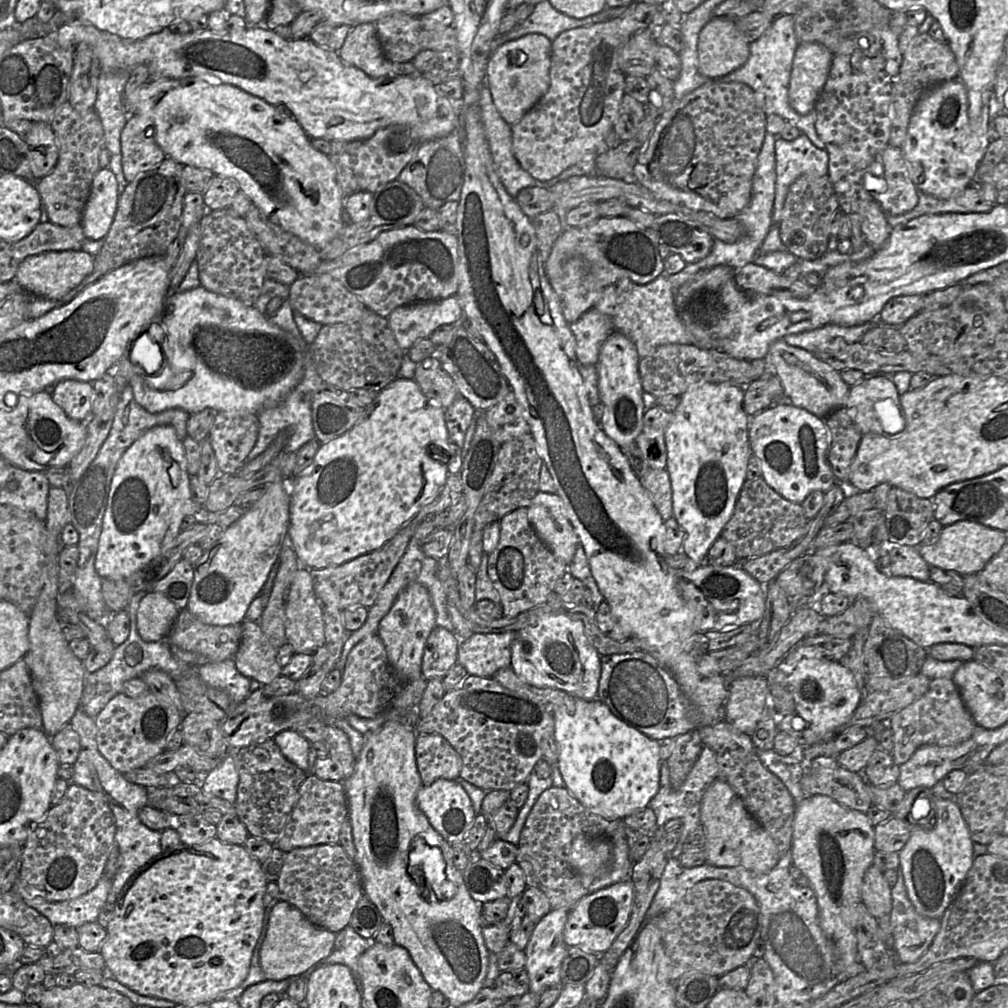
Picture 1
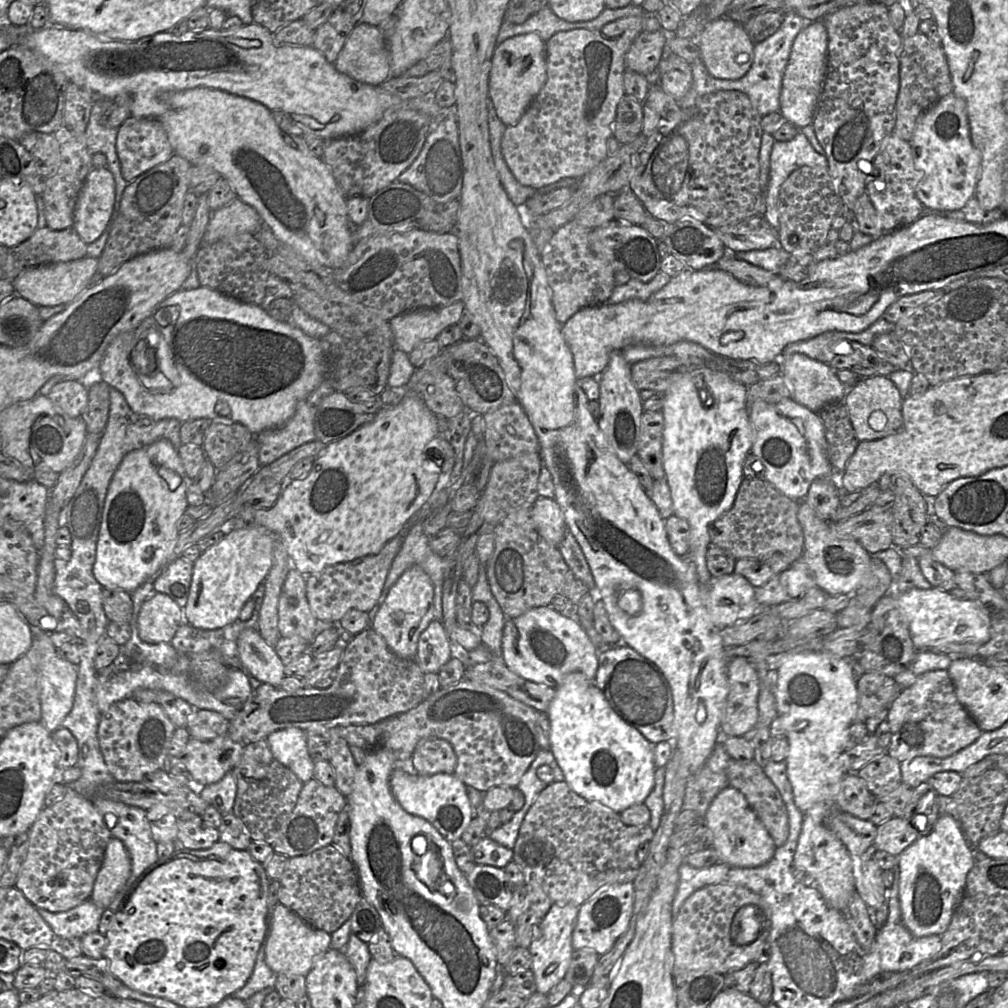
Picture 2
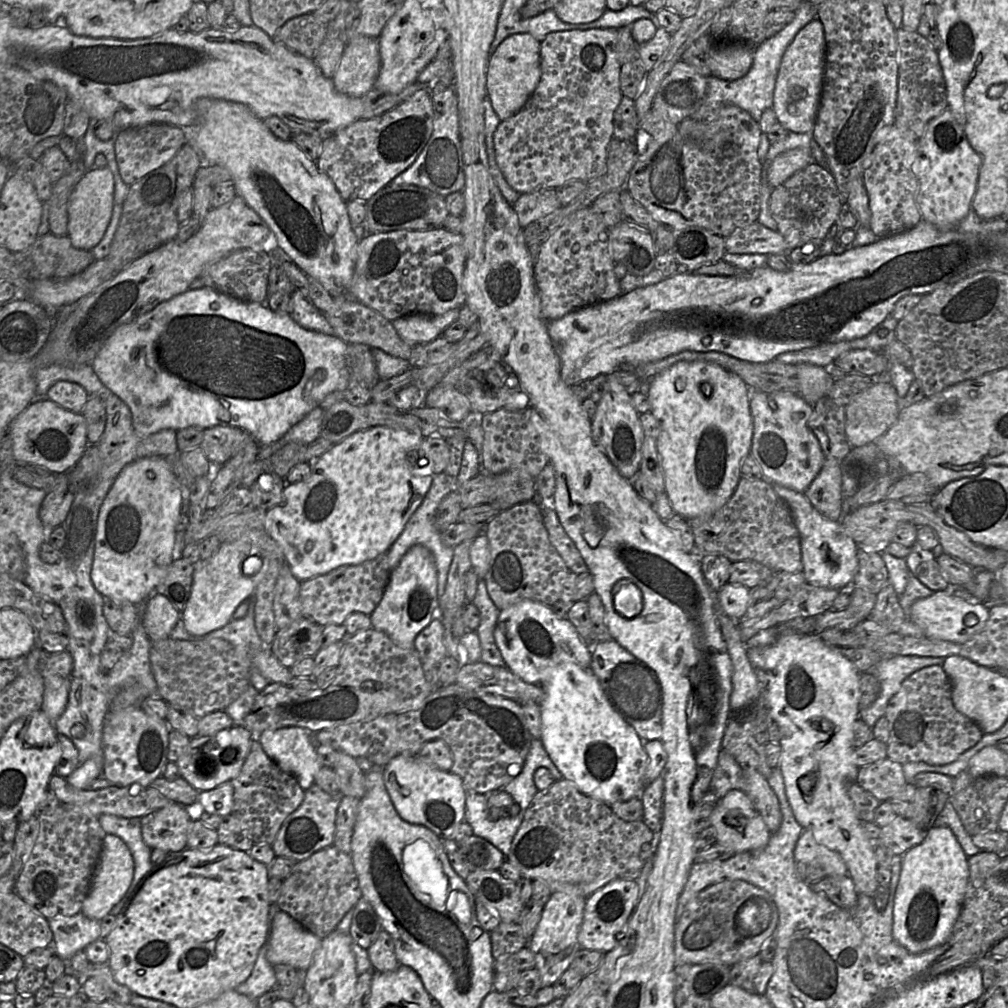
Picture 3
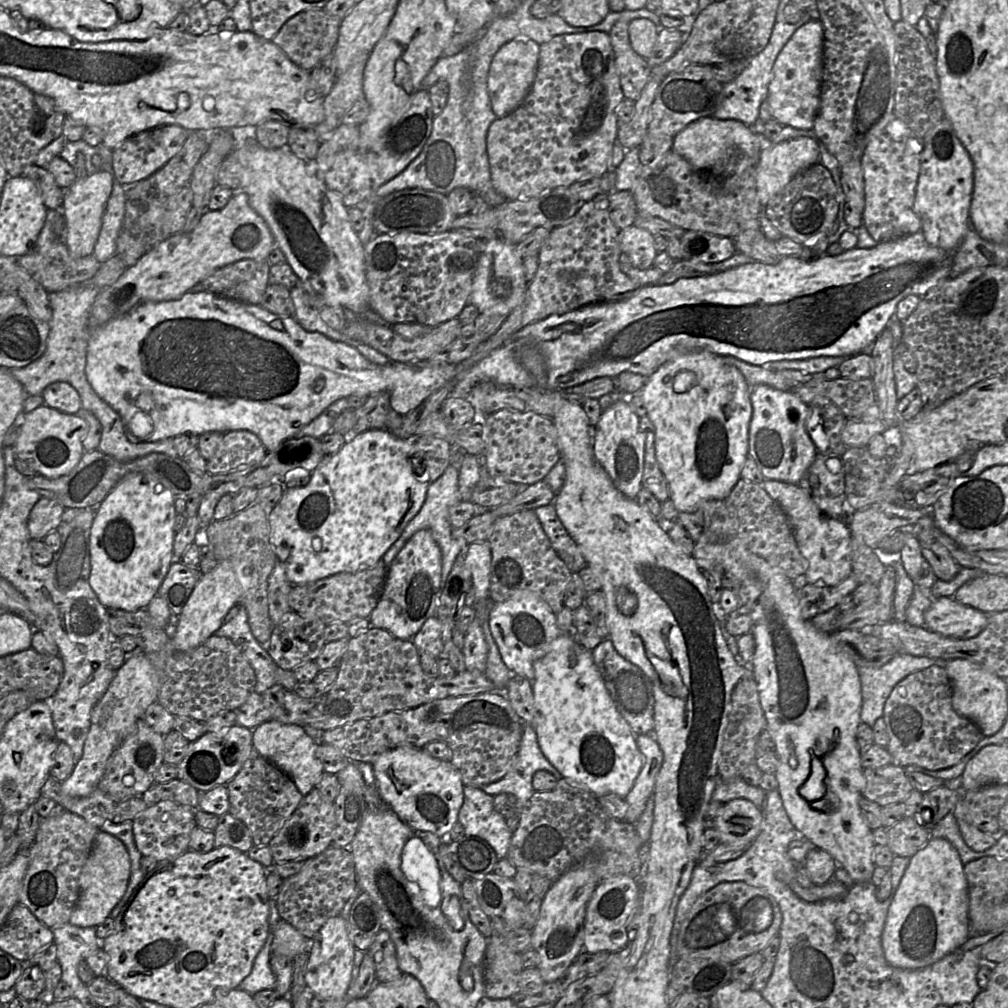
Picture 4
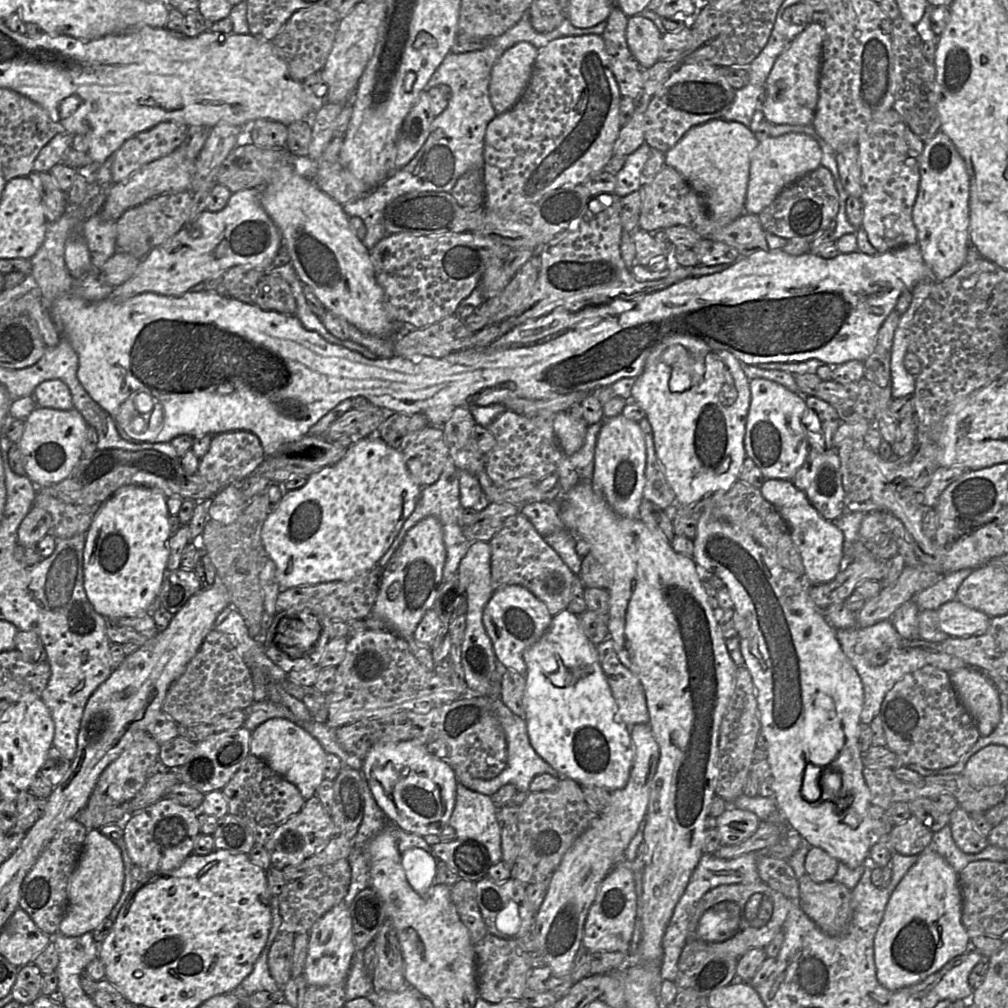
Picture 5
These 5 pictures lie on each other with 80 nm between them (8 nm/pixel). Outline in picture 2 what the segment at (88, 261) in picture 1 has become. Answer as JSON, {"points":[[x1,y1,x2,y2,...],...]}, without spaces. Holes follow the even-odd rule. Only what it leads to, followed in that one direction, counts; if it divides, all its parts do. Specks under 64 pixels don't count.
{"points":[[86,256,74,261,26,269,11,282,16,295,25,298,38,307,68,305,92,284,97,267,98,259]]}

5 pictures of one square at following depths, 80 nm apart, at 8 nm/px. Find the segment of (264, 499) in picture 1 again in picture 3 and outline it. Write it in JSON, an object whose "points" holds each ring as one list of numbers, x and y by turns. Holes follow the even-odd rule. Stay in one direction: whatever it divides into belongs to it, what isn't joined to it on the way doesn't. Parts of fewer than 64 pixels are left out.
{"points":[[249,542,221,543,212,557,205,560,200,558,199,563,195,565,191,592,181,612,181,619,190,635,201,638,222,628,232,620,236,608,251,596,256,585,261,581,261,574,260,570,251,576,242,573,242,564,249,556,250,550]]}

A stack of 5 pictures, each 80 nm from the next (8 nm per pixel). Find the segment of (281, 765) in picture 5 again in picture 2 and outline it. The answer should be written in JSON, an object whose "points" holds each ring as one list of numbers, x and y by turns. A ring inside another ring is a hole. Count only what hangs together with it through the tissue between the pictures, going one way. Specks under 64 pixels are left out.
{"points":[[289,727,277,730,265,739,274,757,305,783,313,778,315,761,308,750,306,731]]}

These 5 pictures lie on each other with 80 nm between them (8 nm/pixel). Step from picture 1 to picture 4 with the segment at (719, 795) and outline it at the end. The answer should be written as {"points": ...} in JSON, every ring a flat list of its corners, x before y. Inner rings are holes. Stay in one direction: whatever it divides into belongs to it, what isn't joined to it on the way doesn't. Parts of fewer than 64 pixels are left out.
{"points":[[743,798,722,804,714,819,720,843,728,845,750,845,760,834,762,824,762,808]]}

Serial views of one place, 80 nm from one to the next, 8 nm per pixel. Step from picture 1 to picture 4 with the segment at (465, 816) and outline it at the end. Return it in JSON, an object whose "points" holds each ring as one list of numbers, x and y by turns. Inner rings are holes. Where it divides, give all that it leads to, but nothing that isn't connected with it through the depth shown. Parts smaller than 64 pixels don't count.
{"points":[[400,746,380,754,372,766,385,805,416,832,431,832,446,839,464,800,461,774,449,761,435,758,423,748]]}

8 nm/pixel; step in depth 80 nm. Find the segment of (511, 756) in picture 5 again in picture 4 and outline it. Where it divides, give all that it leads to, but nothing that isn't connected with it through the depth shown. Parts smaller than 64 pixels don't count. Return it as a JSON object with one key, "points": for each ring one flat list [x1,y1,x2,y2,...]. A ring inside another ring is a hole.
{"points":[[524,724,519,749,511,761,511,767,503,778,487,784,482,790,493,797,499,793,512,794,517,798,520,814,535,790,532,778,538,770,546,770,555,776,555,767,545,757,531,724]]}

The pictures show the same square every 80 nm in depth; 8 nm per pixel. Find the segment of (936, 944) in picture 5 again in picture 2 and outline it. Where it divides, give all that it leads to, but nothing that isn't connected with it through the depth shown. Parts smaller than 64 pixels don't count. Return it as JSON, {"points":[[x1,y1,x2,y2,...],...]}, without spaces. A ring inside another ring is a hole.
{"points":[[950,815,939,816,929,834,920,835,898,856,900,910,904,925,914,936,942,935,947,930,973,866,974,849]]}

